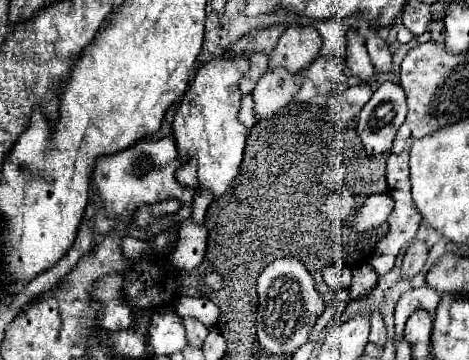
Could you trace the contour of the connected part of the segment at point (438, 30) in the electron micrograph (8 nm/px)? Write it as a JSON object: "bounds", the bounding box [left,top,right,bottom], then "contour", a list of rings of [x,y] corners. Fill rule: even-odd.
{"bounds":[428,19,444,45],"contour":[[[432,19],[430,21],[430,27],[428,27],[428,33],[432,35],[432,43],[436,45],[442,45],[444,43],[444,19]]]}

